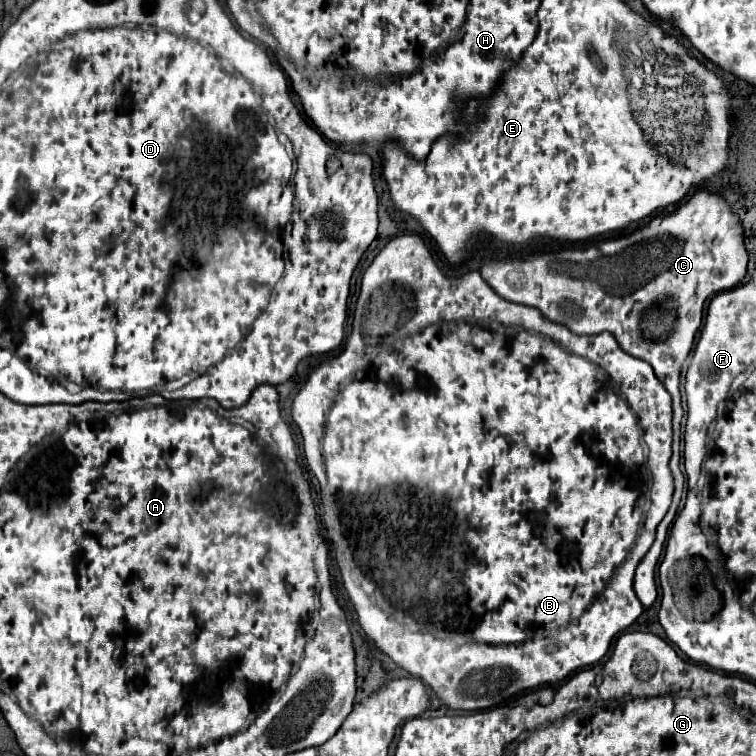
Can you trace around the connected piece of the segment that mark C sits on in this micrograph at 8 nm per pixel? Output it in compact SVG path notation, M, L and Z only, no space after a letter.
M697 189L691 199L679 205L673 213L653 217L631 235L589 244L586 248L579 245L577 243L577 249L531 253L520 259L487 259L481 265L481 277L503 299L535 307L545 319L569 327L575 335L597 335L601 331L611 333L623 351L647 361L657 379L669 391L673 399L673 455L669 467L675 477L675 493L667 515L657 527L655 543L637 565L633 583L641 605L651 607L657 599L655 567L667 539L667 529L675 519L685 481L679 469L679 425L683 417L679 393L681 365L687 359L695 333L701 327L705 301L719 291L737 287L743 281L747 275L749 255L743 243L743 225L739 217L721 195L705 189Z

